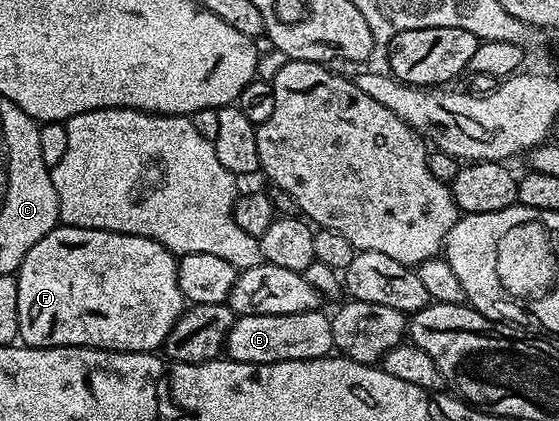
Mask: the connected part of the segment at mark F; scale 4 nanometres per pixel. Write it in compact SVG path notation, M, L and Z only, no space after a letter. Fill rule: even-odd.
M57 224L22 260L16 271L18 288L18 338L25 346L92 346L95 350L156 352L170 328L184 313L186 299L178 288L178 258L146 236L119 234Z

